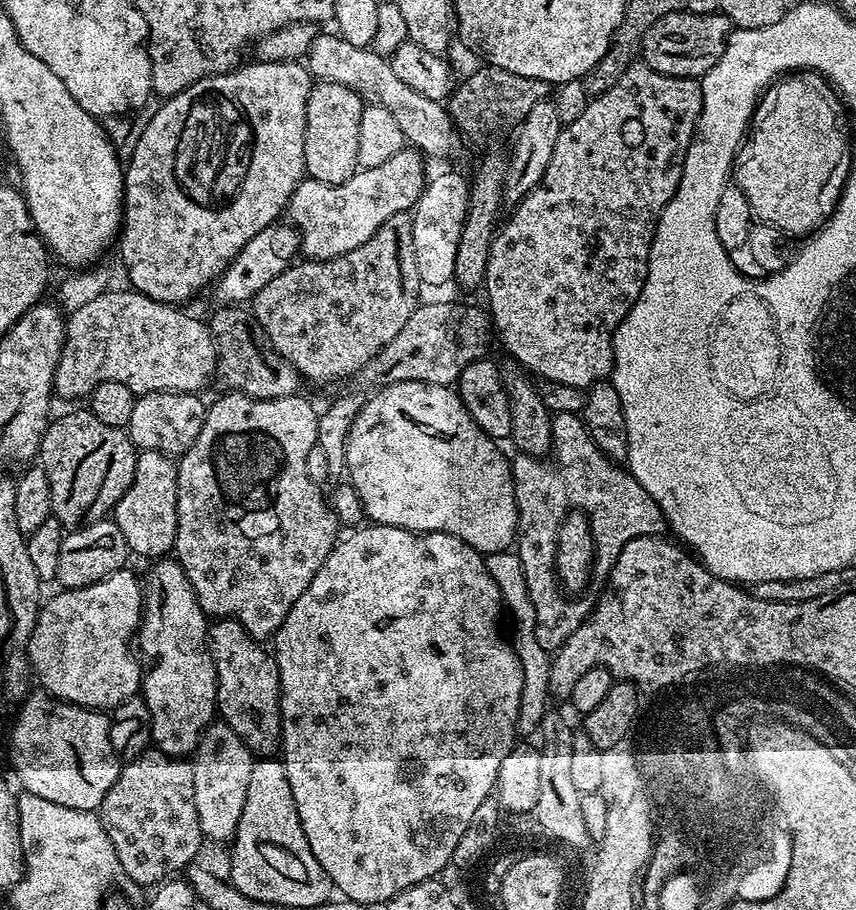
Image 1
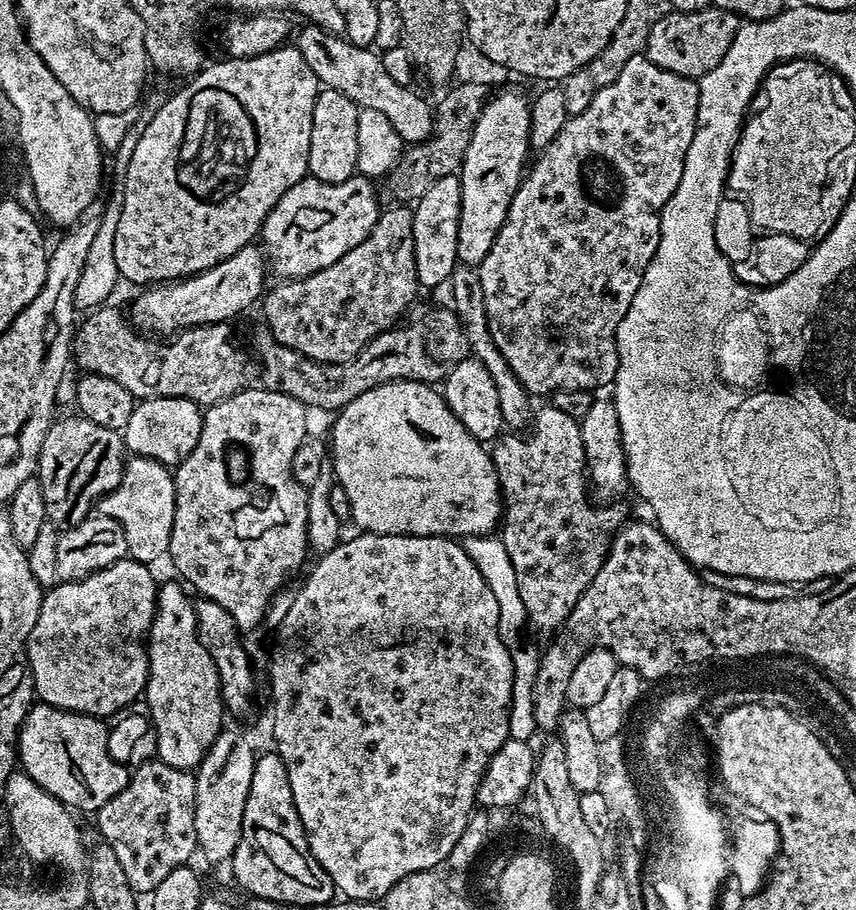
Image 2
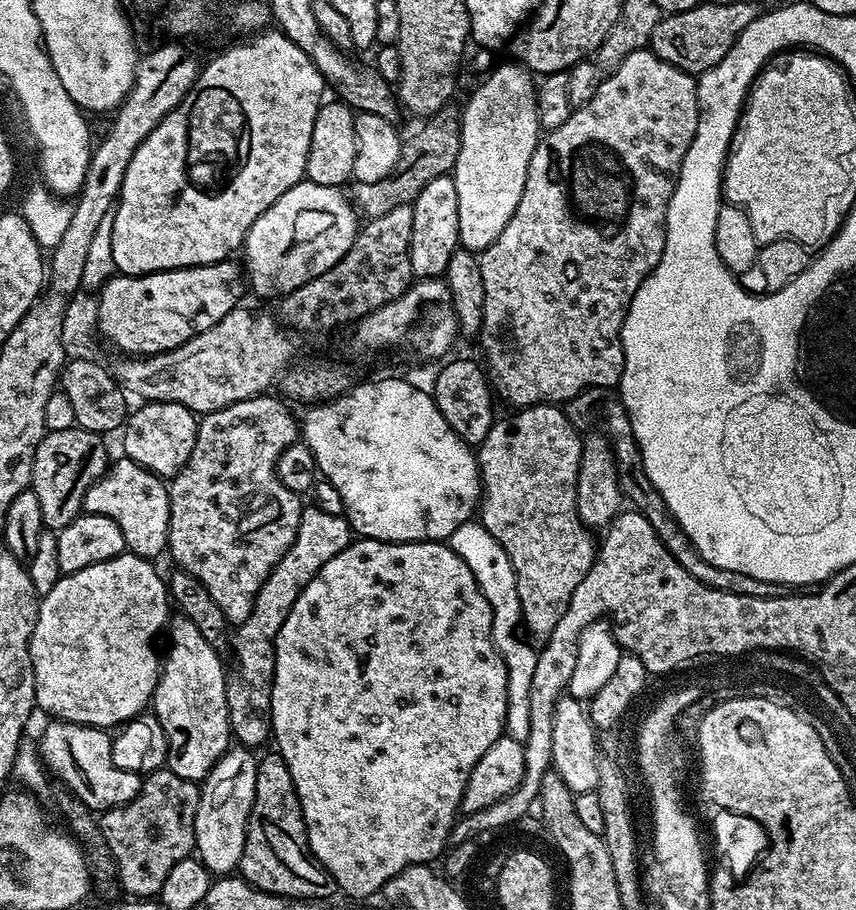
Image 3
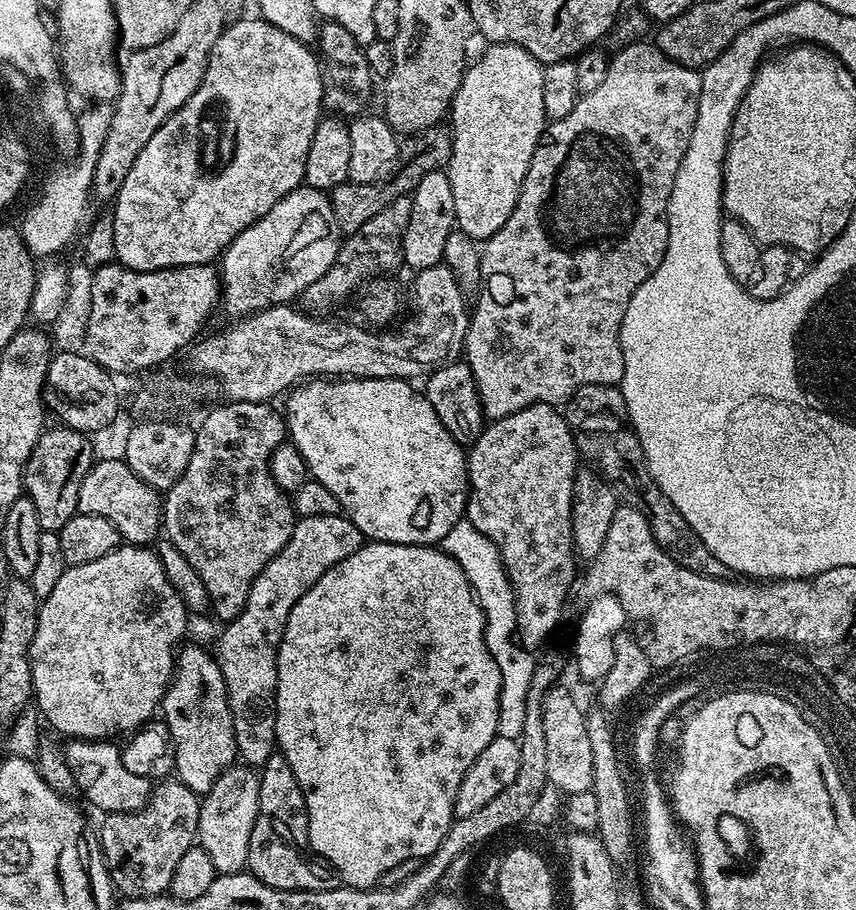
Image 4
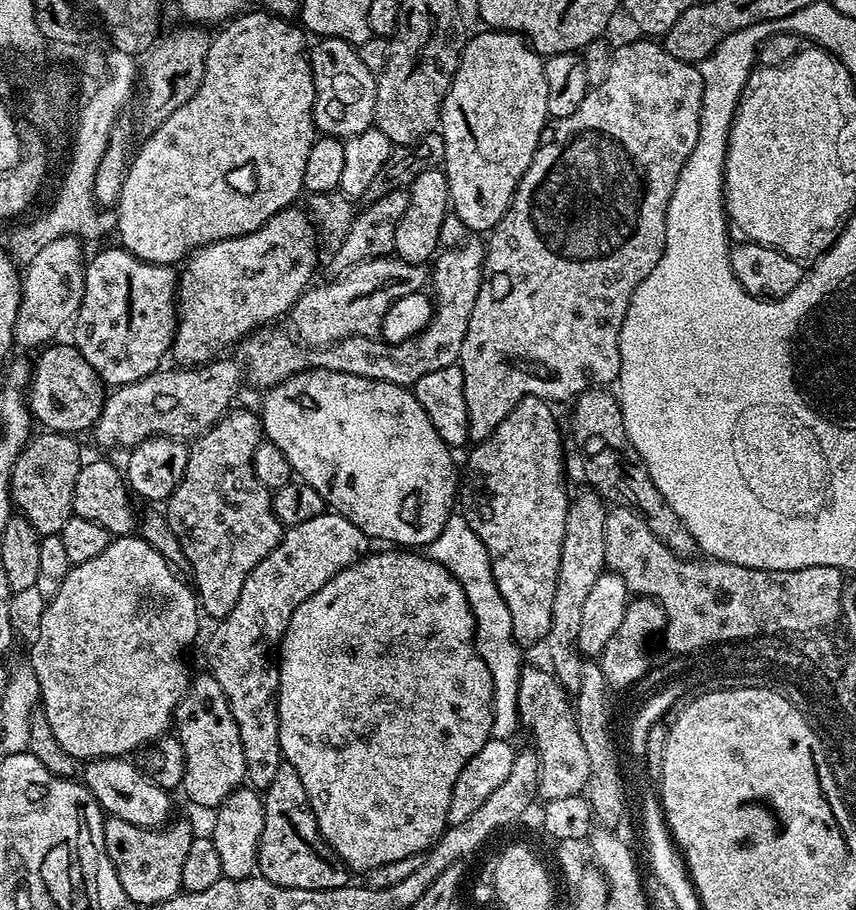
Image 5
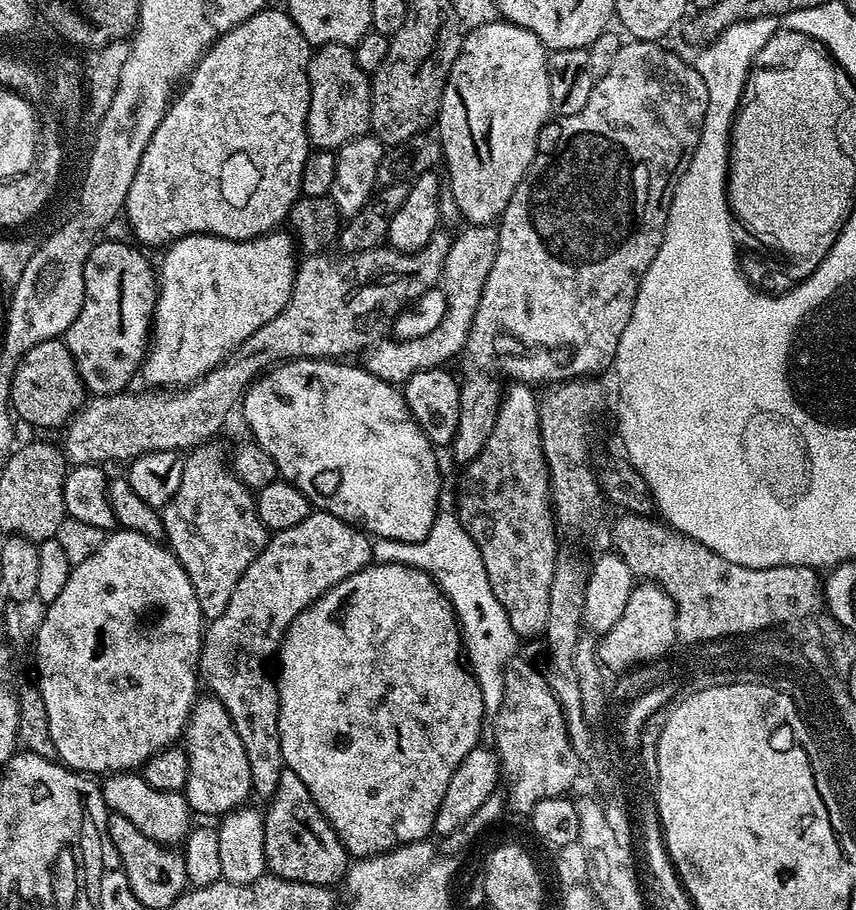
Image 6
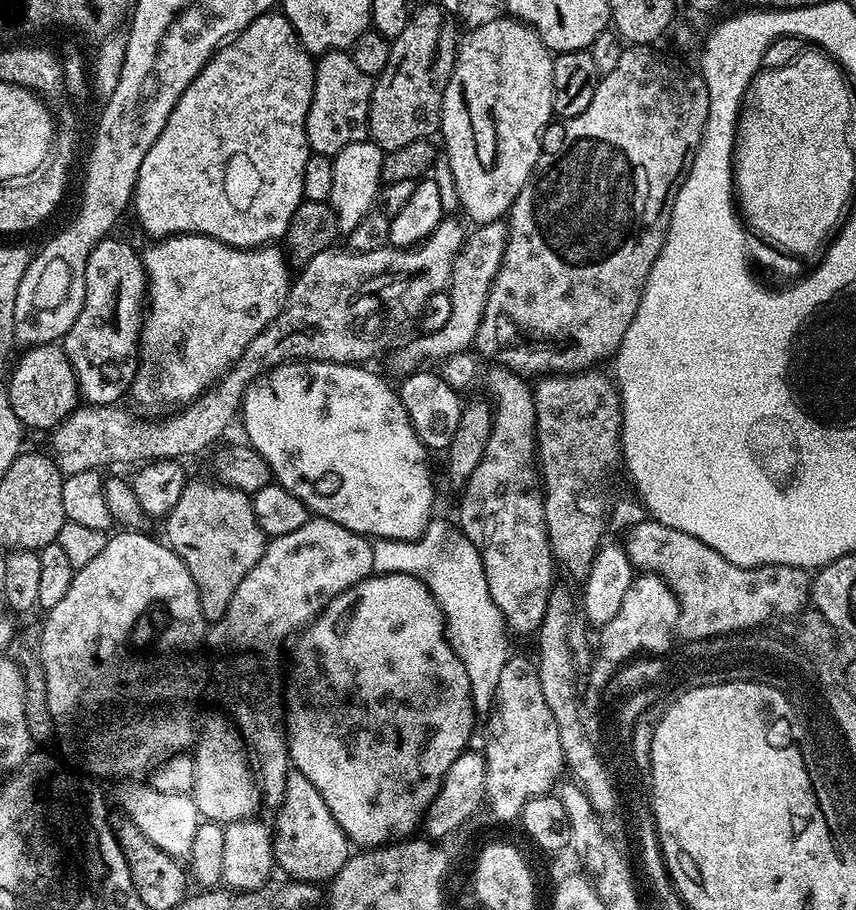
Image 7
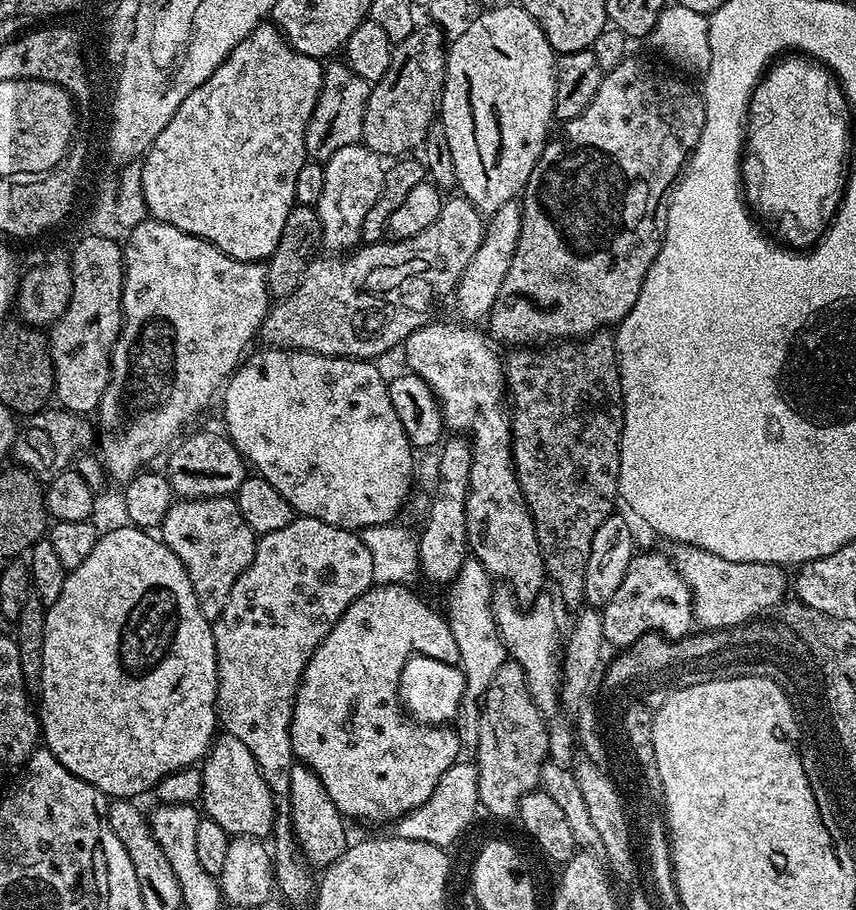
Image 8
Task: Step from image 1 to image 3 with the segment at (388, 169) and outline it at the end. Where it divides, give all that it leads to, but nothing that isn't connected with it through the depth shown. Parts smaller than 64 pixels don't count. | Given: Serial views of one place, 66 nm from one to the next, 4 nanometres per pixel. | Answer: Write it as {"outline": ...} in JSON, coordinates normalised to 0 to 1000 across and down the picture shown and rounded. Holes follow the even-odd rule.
{"outline":[[[354,197],[349,202],[339,204],[311,235],[306,235],[292,248],[283,269],[283,295],[287,300],[287,312],[299,325],[322,325],[331,327],[338,325],[348,314],[357,314],[371,301],[381,301],[386,292],[394,290],[409,275],[409,270],[416,265],[418,254],[418,234],[408,216],[401,215],[401,210],[390,204],[376,204],[362,197]]]}

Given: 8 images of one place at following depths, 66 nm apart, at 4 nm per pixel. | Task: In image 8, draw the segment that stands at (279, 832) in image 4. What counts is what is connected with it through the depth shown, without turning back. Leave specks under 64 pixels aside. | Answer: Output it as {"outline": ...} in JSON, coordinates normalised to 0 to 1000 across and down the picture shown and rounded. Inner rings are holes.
{"outline":[[[342,838],[339,846],[339,886],[341,887],[341,916],[346,931],[354,944],[366,955],[377,956],[389,949],[407,931],[409,920],[402,911],[403,898],[390,886],[386,873],[381,873],[381,864],[356,842]]]}

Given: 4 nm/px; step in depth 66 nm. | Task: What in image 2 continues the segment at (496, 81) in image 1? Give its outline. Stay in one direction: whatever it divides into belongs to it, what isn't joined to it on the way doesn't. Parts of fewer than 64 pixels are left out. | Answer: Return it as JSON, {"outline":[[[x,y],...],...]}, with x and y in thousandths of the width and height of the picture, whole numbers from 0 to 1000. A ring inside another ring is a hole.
{"outline":[[[551,88],[544,89],[543,92],[532,92],[522,98],[525,101],[514,111],[508,111],[504,149],[492,158],[480,159],[467,173],[467,179],[452,195],[453,211],[463,219],[459,221],[488,221],[493,218],[493,213],[498,213],[504,199],[536,190],[537,178],[551,151],[556,131],[561,127],[565,115],[570,113],[572,101]]]}

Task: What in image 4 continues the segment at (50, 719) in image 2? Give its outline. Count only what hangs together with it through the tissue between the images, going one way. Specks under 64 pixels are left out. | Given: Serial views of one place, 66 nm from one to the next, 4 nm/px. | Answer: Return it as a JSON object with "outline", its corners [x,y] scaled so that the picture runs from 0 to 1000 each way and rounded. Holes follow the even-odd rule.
{"outline":[[[81,812],[74,819],[77,837],[81,838],[82,847],[86,853],[86,859],[92,866],[92,874],[103,878],[112,888],[118,888],[118,893],[129,892],[160,892],[173,881],[174,875],[178,874],[179,863],[168,853],[152,851],[147,842],[143,842],[140,832],[140,822],[134,816],[125,813],[86,813]]]}

